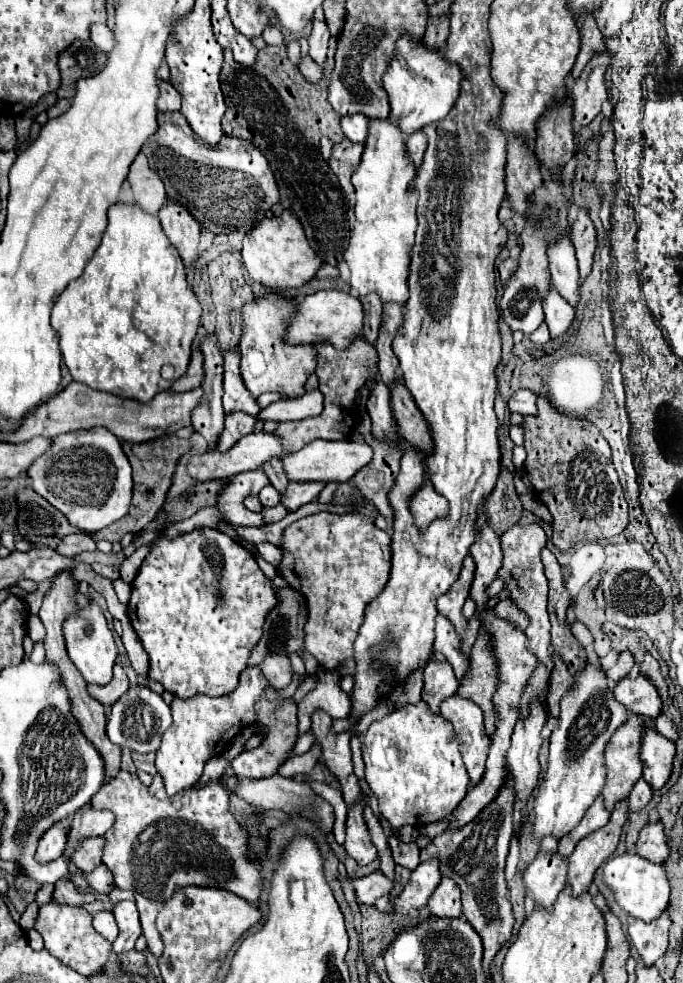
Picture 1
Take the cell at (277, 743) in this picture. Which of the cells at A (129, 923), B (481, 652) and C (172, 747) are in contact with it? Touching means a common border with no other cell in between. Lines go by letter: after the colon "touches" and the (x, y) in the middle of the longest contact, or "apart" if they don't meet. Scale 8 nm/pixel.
A: apart
B: apart
C: touches (256, 701)

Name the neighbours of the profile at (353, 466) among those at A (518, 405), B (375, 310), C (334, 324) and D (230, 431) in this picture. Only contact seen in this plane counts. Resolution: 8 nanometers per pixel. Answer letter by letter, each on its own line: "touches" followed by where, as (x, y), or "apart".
A: apart
B: apart
C: apart
D: apart

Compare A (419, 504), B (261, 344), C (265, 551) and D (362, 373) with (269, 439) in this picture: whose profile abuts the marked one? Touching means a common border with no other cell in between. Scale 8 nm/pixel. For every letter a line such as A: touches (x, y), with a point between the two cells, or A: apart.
A: apart
B: apart
C: apart
D: touches (281, 442)

